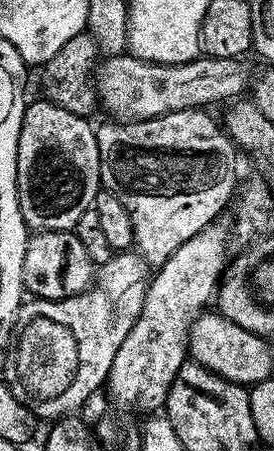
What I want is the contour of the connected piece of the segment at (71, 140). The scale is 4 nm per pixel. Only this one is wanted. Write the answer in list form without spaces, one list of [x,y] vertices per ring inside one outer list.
[[[40,101],[41,103],[30,102],[25,109],[23,116],[23,125],[19,133],[19,145],[17,146],[17,196],[21,202],[21,212],[25,218],[26,227],[34,232],[42,231],[70,231],[72,232],[77,226],[79,217],[83,217],[83,213],[87,213],[94,206],[97,198],[97,192],[102,190],[101,185],[101,158],[99,157],[99,145],[97,144],[97,133],[94,124],[89,124],[90,120],[84,115],[76,115],[75,113],[67,113],[67,109],[63,109],[59,105],[48,101]]]

